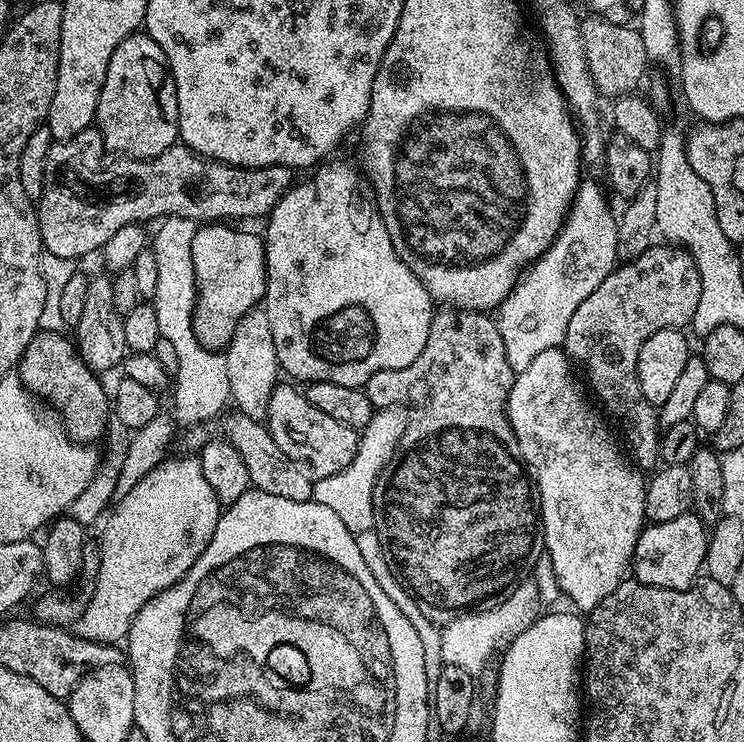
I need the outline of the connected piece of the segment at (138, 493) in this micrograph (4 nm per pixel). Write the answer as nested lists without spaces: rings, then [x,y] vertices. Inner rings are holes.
[[[195,455],[180,456],[177,460],[165,458],[149,470],[121,501],[115,502],[103,521],[104,533],[98,536],[100,569],[94,577],[96,589],[92,597],[87,597],[84,613],[76,620],[76,635],[90,642],[119,645],[127,637],[138,610],[142,610],[150,598],[174,586],[188,567],[198,562],[202,550],[206,550],[212,540],[221,511],[221,502],[214,490],[210,490],[210,482],[206,482],[206,474],[202,474],[202,466]]]

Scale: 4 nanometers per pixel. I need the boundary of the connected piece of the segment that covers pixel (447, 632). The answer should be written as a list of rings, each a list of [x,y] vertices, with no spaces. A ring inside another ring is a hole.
[[[521,577],[508,592],[508,596],[492,608],[469,612],[443,625],[441,629],[442,656],[447,665],[462,668],[472,675],[479,675],[492,654],[497,652],[538,620],[544,601],[538,594],[535,577]]]

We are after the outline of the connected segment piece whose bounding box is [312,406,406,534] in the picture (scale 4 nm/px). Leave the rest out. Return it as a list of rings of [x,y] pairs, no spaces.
[[[384,406],[373,415],[372,421],[366,425],[360,432],[360,445],[354,454],[354,458],[350,462],[350,466],[346,466],[342,470],[338,470],[338,474],[330,474],[330,478],[322,478],[316,480],[313,486],[312,499],[316,503],[326,506],[330,510],[334,510],[334,514],[338,514],[338,518],[342,518],[342,522],[354,534],[357,534],[364,527],[368,518],[367,491],[369,490],[370,481],[374,479],[376,469],[381,469],[388,464],[396,454],[396,445],[400,442],[400,436],[404,433],[406,423],[405,413],[400,413],[401,409],[396,406]]]

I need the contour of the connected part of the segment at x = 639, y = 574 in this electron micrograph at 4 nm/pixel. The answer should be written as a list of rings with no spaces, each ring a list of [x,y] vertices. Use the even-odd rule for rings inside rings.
[[[692,510],[679,514],[668,522],[645,523],[634,546],[631,575],[646,586],[662,586],[670,590],[686,590],[697,583],[701,575],[709,529]],[[697,575],[697,576],[696,576]]]

